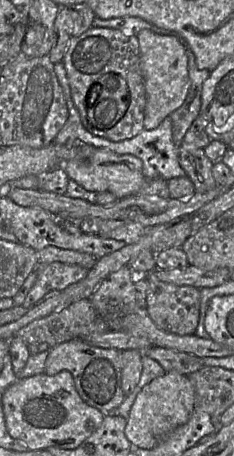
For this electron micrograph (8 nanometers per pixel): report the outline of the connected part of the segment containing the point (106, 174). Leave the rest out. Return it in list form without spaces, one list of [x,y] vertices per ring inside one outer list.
[[[81,144],[82,159],[73,159],[63,166],[69,179],[75,181],[85,190],[93,193],[109,192],[118,200],[139,193],[146,178],[143,175],[142,161],[133,155],[117,155],[108,149],[95,148]]]

